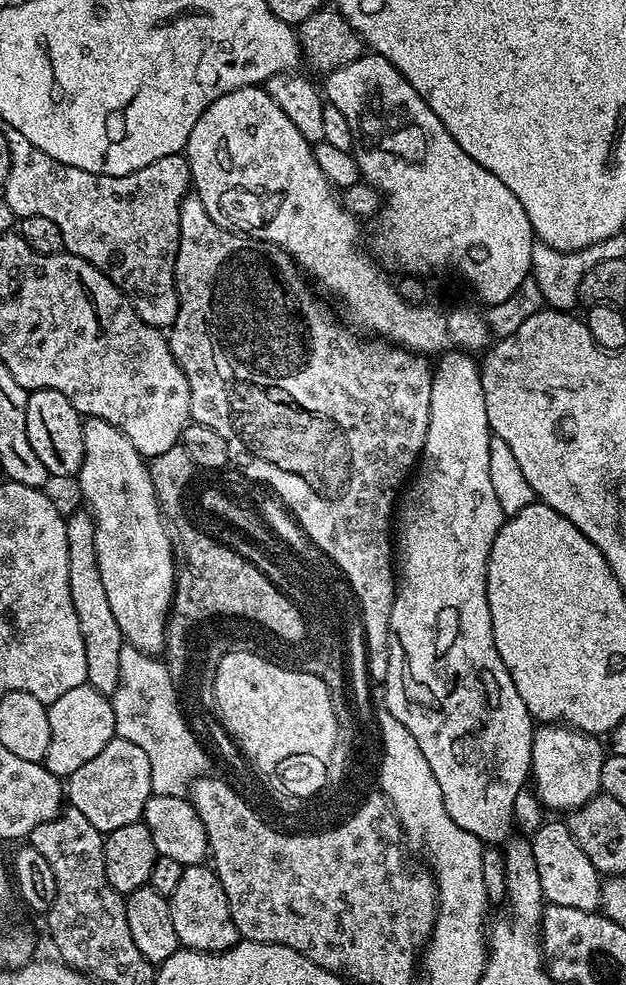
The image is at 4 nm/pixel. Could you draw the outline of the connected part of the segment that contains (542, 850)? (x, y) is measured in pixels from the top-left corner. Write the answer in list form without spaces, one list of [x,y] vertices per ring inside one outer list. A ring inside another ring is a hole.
[[[567,823],[541,824],[537,832],[531,833],[530,843],[534,852],[534,863],[538,868],[538,882],[542,882],[542,894],[549,905],[587,912],[595,912],[600,908],[601,873],[597,872],[590,858],[582,854]]]

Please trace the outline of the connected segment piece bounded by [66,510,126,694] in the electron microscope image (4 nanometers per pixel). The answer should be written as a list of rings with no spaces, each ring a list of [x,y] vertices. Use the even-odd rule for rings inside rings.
[[[81,510],[72,517],[67,517],[66,542],[70,554],[70,598],[74,601],[74,614],[78,614],[78,630],[82,630],[86,646],[86,683],[94,690],[112,694],[120,684],[118,654],[126,647],[126,641],[122,630],[118,630],[114,610],[110,610],[106,586],[102,586],[96,553],[96,523],[92,520],[91,512]]]

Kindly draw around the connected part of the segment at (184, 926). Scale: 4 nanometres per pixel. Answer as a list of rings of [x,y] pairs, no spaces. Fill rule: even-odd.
[[[204,864],[187,865],[182,874],[182,882],[178,882],[178,890],[168,897],[170,919],[174,922],[174,934],[178,934],[181,945],[193,948],[195,952],[224,952],[238,943],[238,933],[234,926],[234,918],[230,918],[230,902],[226,902],[226,890],[222,890],[222,882],[215,871]]]

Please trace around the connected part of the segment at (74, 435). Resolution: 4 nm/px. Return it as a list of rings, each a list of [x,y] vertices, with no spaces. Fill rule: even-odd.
[[[37,388],[29,391],[26,402],[26,435],[30,437],[30,446],[34,446],[34,454],[38,454],[42,466],[46,466],[49,477],[75,477],[79,473],[84,464],[84,420],[80,412],[74,410],[66,394],[58,394],[58,390],[53,388]]]

